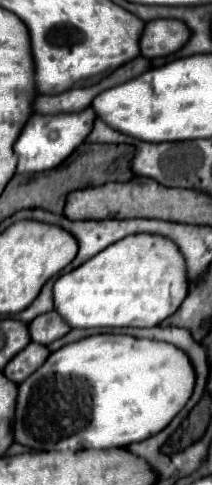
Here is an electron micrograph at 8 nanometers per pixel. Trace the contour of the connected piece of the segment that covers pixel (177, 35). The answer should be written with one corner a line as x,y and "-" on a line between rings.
152,20
146,24
140,48
146,58
160,58
178,52
190,40
190,28
182,20

